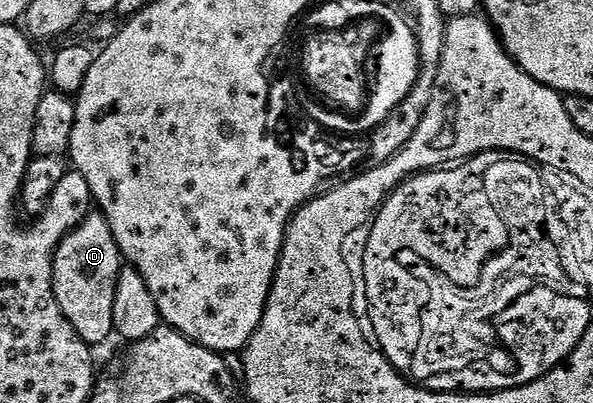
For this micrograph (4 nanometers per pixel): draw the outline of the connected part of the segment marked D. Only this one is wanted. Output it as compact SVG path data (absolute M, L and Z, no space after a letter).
M90 214L76 229L56 247L56 257L52 263L52 289L54 298L62 314L74 326L74 330L89 346L104 344L114 336L114 294L118 290L118 278L122 267L122 257L118 242L110 230L108 220L102 214Z

